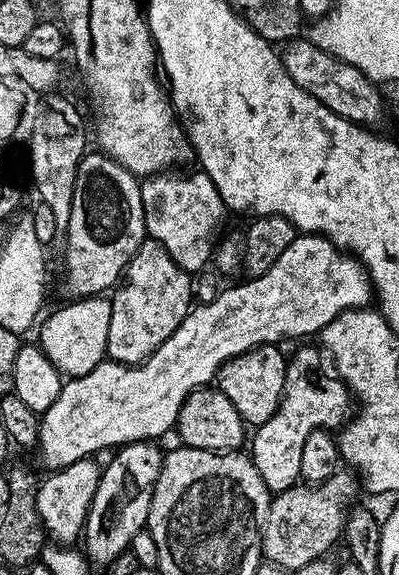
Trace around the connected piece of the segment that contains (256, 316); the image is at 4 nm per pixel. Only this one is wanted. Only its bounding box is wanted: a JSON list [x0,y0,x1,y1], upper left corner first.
[37,235,373,470]

